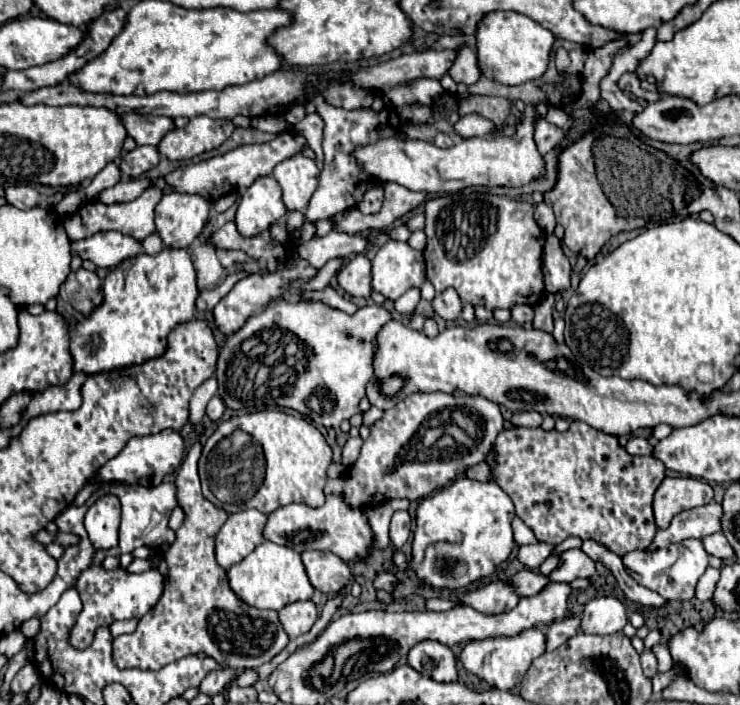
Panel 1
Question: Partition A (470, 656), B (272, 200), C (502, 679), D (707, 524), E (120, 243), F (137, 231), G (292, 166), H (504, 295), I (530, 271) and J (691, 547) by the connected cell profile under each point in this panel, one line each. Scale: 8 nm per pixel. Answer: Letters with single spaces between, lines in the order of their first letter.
A C
B
D
E
F
G
H I
J

